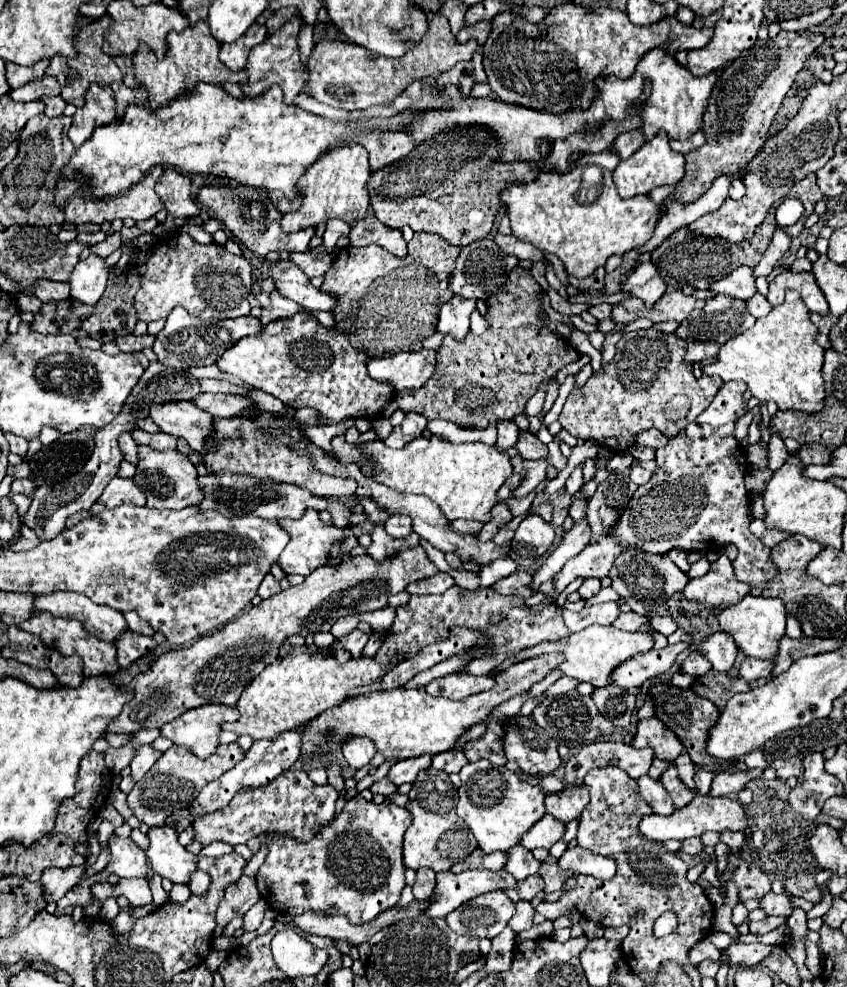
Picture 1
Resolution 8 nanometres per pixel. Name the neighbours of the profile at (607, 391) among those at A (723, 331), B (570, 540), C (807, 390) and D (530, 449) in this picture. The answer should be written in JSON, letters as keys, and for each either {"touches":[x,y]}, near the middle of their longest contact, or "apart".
{"A":{"touches":[680,337]},"B":"apart","C":{"touches":[714,375]},"D":"apart"}

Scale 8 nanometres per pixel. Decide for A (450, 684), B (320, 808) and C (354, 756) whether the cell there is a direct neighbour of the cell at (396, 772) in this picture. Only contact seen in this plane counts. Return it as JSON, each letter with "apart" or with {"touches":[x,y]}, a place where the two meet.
{"A":"apart","B":"apart","C":"apart"}

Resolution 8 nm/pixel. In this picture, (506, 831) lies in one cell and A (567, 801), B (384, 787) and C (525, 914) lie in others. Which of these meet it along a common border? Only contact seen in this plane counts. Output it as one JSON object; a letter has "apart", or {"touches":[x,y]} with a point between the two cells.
{"A":{"touches":[545,805]},"B":"apart","C":"apart"}

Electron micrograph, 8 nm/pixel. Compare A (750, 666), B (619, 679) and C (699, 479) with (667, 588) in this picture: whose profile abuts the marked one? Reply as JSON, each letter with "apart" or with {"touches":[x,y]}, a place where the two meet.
{"A":"apart","B":"apart","C":{"touches":[631,547]}}

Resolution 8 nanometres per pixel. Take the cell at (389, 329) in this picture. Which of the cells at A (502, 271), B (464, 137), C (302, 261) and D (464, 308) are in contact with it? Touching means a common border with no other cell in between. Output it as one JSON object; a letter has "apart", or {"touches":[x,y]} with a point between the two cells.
{"A":{"touches":[451,273]},"B":{"touches":[440,237]},"C":{"touches":[330,266]},"D":{"touches":[438,314]}}

